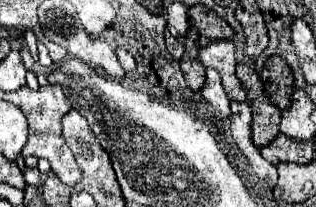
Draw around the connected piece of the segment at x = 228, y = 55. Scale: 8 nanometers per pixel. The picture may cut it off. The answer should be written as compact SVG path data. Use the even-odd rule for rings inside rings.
M217 41L209 47L201 47L199 55L205 67L213 67L221 75L221 83L231 101L245 101L245 91L235 77L235 43L233 41Z

